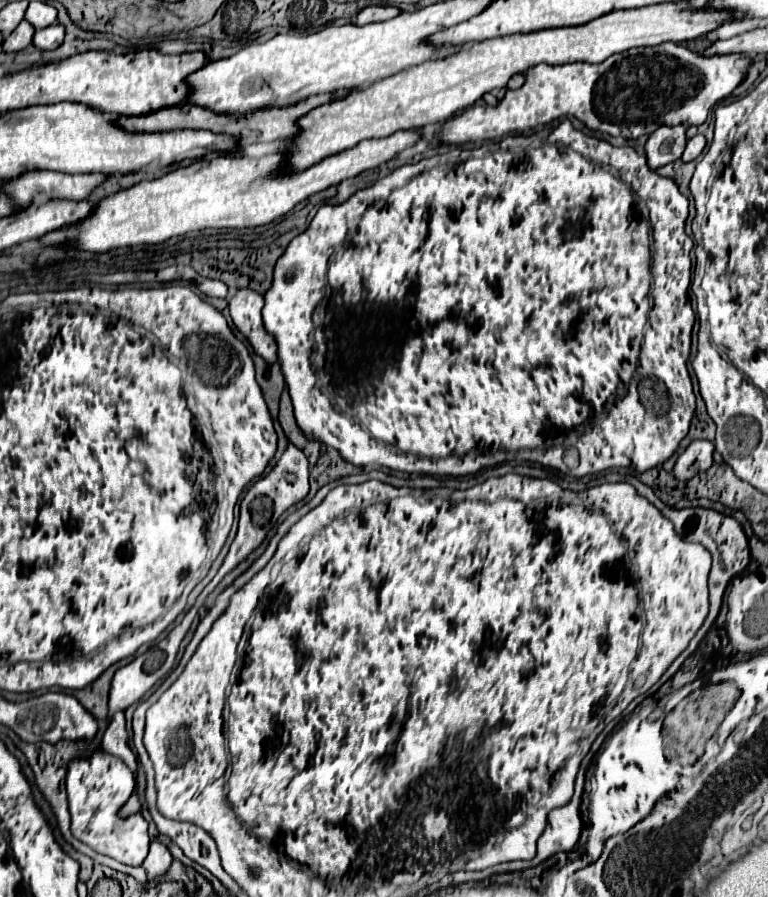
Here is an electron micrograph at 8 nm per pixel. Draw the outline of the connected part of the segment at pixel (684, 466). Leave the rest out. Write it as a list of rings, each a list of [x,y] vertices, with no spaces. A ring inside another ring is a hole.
[[[694,440],[690,446],[680,454],[676,466],[674,466],[674,476],[678,480],[688,480],[696,476],[698,472],[706,472],[714,464],[714,442],[710,440]]]

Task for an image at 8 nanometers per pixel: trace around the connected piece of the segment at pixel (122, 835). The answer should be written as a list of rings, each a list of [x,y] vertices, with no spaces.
[[[96,750],[88,760],[74,760],[68,766],[68,804],[72,816],[72,834],[92,850],[106,854],[122,864],[138,866],[148,852],[148,824],[142,814],[120,818],[118,810],[134,792],[134,776],[130,768],[116,756]]]

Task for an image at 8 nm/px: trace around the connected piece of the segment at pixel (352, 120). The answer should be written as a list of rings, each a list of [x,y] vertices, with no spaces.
[[[656,4],[636,10],[614,10],[610,14],[604,14],[592,22],[586,22],[582,26],[568,26],[568,28],[550,28],[550,30],[538,30],[530,32],[528,36],[514,34],[506,38],[492,38],[484,42],[476,42],[470,46],[464,46],[460,52],[450,54],[440,60],[428,60],[414,68],[408,68],[400,72],[398,76],[380,80],[368,88],[354,90],[350,96],[344,96],[342,100],[330,100],[330,104],[322,104],[314,110],[310,110],[302,120],[298,120],[298,136],[294,136],[294,144],[286,148],[284,152],[290,152],[290,160],[286,160],[286,168],[290,172],[300,172],[302,168],[310,168],[310,164],[318,164],[318,160],[324,160],[326,156],[338,154],[342,150],[348,150],[356,146],[358,142],[366,138],[386,138],[392,136],[398,130],[420,130],[428,124],[436,124],[442,120],[448,120],[456,112],[472,106],[478,98],[482,98],[490,90],[506,88],[508,80],[514,74],[526,72],[530,66],[536,64],[568,64],[568,62],[602,62],[608,56],[616,52],[626,52],[636,46],[656,46],[662,42],[684,42],[694,40],[700,34],[706,34],[714,30],[718,24],[730,22],[732,16],[726,12],[714,12],[714,10],[698,10],[684,4]]]

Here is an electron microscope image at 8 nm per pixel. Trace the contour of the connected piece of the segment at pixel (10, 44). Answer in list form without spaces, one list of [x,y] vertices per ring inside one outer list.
[[[22,20],[22,22],[18,24],[18,28],[4,40],[2,50],[8,52],[8,54],[20,52],[20,50],[24,50],[26,46],[32,44],[32,36],[34,36],[34,28],[32,28],[26,20]]]

